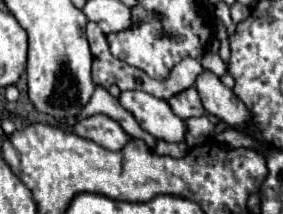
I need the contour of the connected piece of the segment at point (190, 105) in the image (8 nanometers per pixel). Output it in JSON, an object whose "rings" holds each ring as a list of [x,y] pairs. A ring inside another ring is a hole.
{"rings":[[[193,86],[187,88],[187,90],[183,90],[183,92],[179,92],[179,94],[175,94],[175,96],[171,96],[167,100],[167,104],[183,120],[205,114],[205,108],[203,108],[203,104],[199,100],[199,94],[197,94],[197,90]]]}

